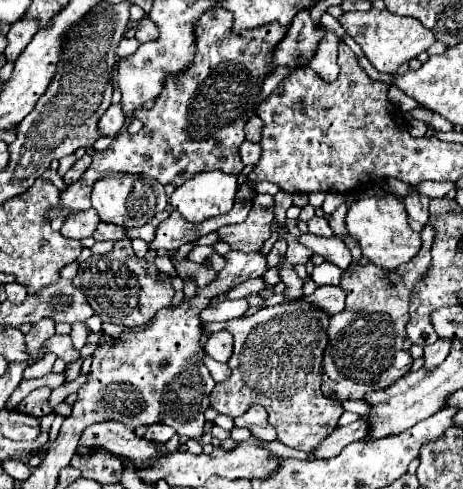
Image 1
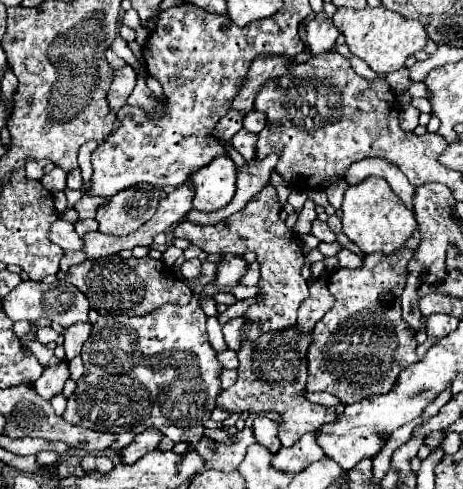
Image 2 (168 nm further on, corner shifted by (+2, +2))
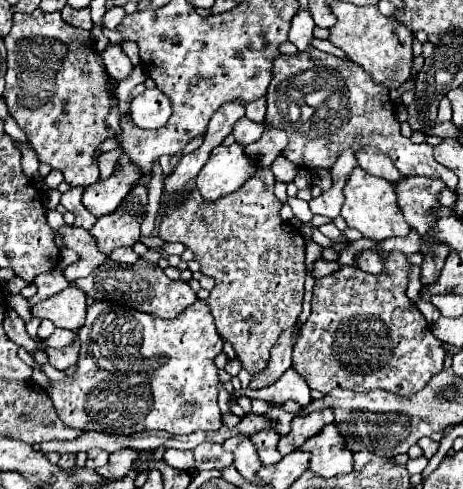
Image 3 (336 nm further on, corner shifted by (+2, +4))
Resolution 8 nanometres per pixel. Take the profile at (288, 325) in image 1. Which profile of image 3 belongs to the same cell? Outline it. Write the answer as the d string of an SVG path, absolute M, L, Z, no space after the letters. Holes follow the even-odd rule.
M325 409L325 411L309 415L309 417L297 417L295 423L291 425L291 433L279 439L279 453L289 455L297 447L301 447L301 443L305 443L305 439L319 435L321 429L329 423L333 423L333 411L331 409Z

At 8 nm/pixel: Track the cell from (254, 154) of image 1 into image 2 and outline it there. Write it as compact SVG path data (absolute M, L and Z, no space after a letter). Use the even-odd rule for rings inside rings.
M241 129L239 133L233 135L231 145L245 157L245 161L251 161L255 157L255 141L257 141L257 135L247 133L245 129Z

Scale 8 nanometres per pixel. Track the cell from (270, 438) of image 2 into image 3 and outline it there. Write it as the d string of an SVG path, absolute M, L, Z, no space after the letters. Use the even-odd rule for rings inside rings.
M263 429L263 431L255 433L255 435L251 435L251 441L257 447L259 459L261 459L263 465L275 465L275 463L279 463L283 459L281 453L277 451L279 435L273 429Z

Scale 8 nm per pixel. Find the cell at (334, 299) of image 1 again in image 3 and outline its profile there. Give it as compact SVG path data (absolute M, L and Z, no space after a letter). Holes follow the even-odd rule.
M291 327L279 337L275 347L271 349L271 357L269 357L269 363L267 363L265 371L261 371L259 375L253 375L249 387L251 389L263 389L263 387L273 385L291 367L293 345L295 345L295 339L293 339L293 327Z

